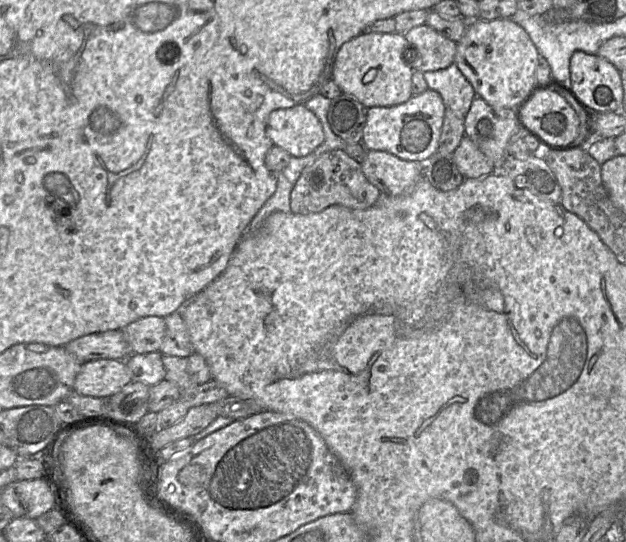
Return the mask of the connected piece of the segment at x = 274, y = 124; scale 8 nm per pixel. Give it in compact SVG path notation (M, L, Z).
M303 103L272 111L267 119L266 135L273 145L293 157L304 157L324 140L322 126Z

